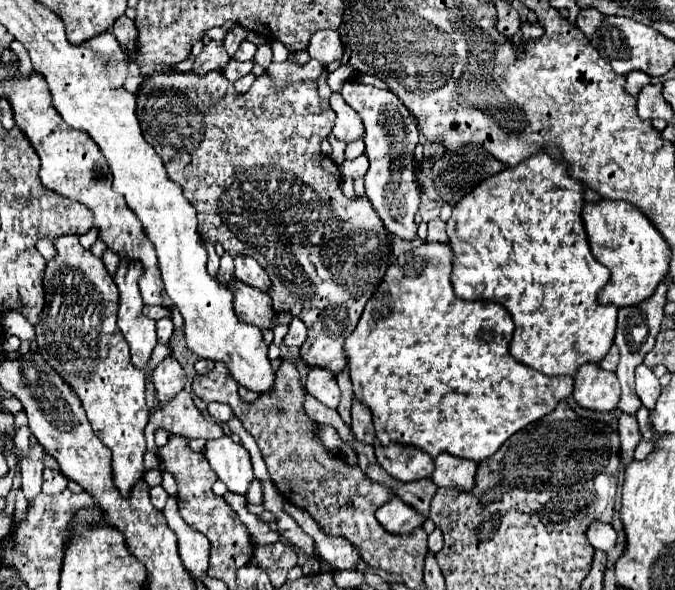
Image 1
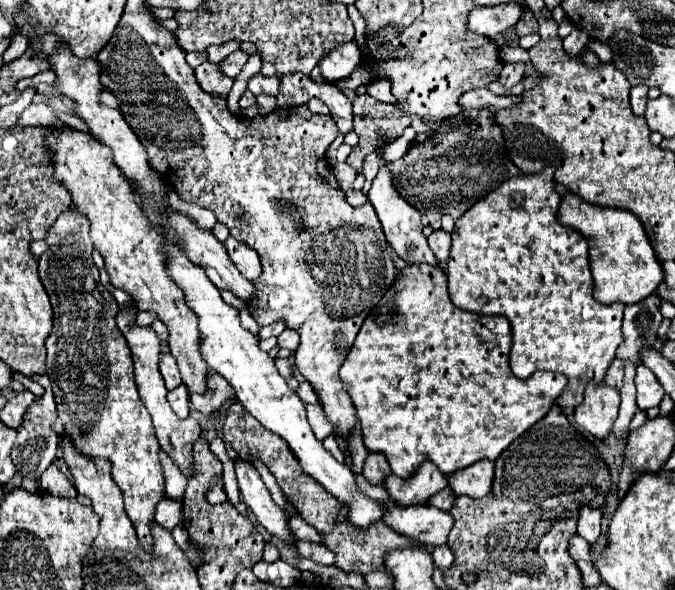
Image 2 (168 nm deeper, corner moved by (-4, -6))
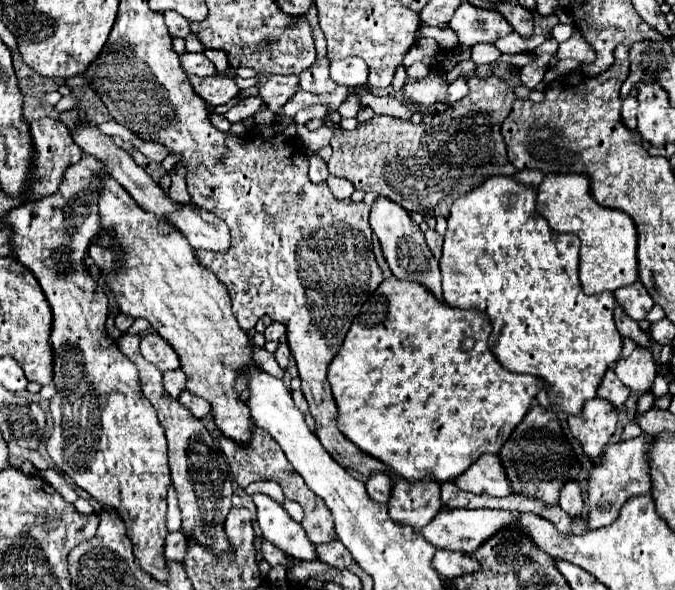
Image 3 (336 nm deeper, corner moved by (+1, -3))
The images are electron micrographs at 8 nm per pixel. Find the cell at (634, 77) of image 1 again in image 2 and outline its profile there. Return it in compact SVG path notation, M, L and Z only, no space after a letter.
M646 85L632 87L632 91L630 91L630 105L632 105L632 111L636 115L644 115L646 101L648 101L648 87Z

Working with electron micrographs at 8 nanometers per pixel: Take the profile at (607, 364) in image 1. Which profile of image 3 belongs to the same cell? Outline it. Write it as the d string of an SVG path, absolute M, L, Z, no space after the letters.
M609 368L607 374L603 376L603 382L601 382L599 390L597 390L597 396L603 398L603 400L607 400L607 402L611 402L615 408L619 408L619 406L625 404L625 400L629 398L629 394L631 394L631 390Z

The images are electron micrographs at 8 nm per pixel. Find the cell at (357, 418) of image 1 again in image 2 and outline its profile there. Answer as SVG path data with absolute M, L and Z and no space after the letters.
M370 451L366 461L364 461L364 469L362 469L364 477L370 481L370 483L382 483L386 479L386 475L390 475L390 467L388 467L388 461L382 453L378 451Z

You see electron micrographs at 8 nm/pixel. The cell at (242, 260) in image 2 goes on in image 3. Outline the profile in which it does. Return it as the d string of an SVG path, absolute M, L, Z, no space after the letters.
M179 204L179 208L169 214L169 222L189 240L193 248L225 252L231 240L227 224L195 204Z

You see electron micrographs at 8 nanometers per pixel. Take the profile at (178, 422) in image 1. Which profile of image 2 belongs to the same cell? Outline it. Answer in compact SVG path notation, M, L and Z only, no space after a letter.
M184 385L176 387L176 391L168 393L168 403L172 407L172 411L180 417L186 419L190 415L190 401L188 401L188 389Z

